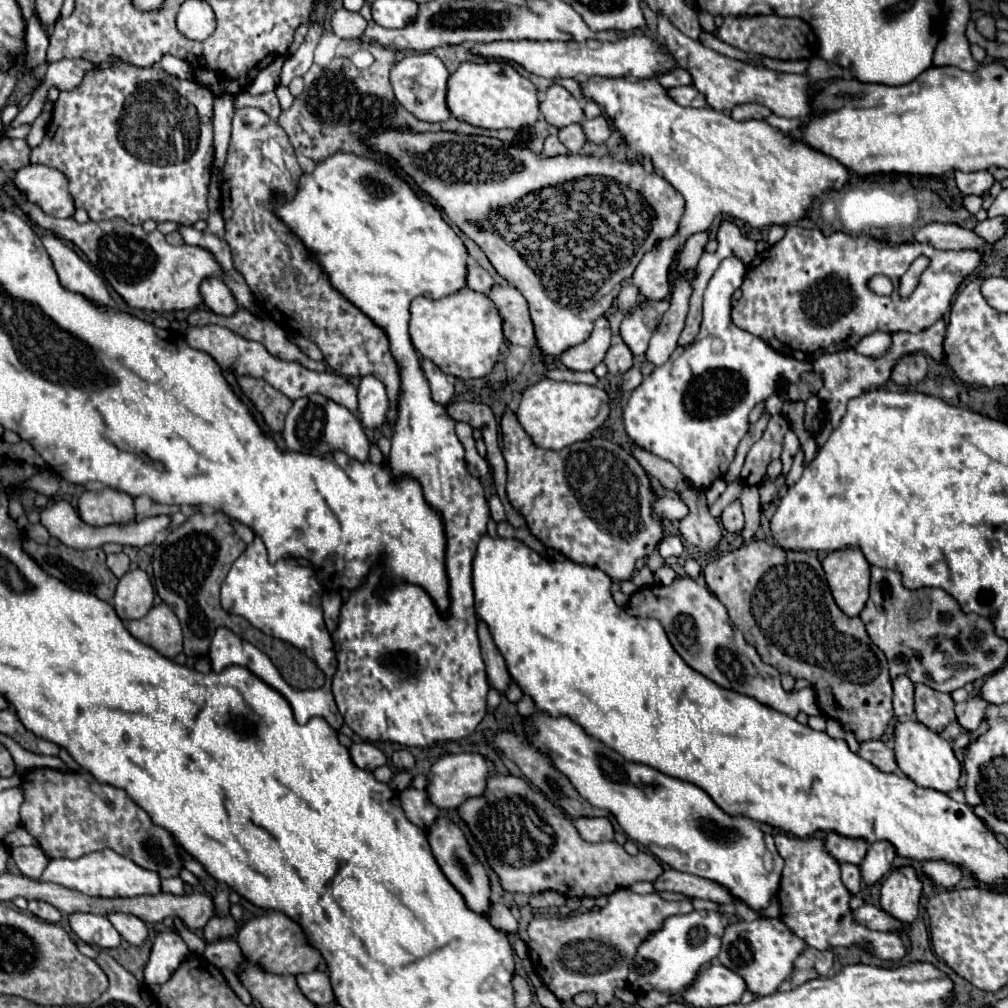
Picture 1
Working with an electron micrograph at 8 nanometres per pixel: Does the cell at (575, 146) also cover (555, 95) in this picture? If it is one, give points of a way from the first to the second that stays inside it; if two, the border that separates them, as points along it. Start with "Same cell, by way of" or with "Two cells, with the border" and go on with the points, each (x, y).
Two cells, with the border (555, 130), (565, 128), (566, 126), (570, 126), (570, 124), (582, 123)

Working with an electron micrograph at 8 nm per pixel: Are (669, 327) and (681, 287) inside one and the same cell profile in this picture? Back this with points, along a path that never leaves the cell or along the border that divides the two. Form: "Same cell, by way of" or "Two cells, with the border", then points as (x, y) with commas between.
Same cell, by way of (680, 310)

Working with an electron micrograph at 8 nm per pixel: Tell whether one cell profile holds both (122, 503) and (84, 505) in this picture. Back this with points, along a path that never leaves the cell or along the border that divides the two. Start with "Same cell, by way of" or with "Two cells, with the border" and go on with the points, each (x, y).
Same cell, by way of (103, 502)

